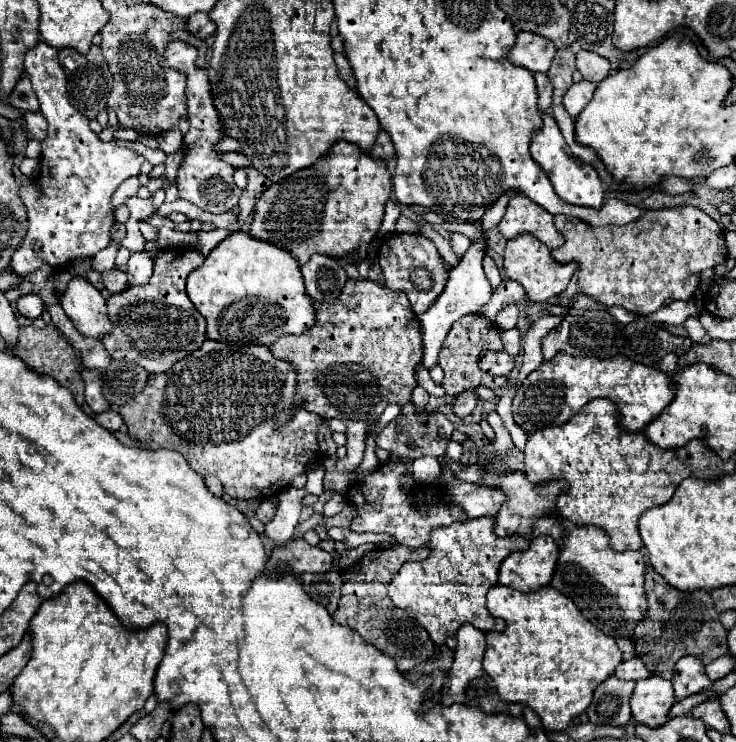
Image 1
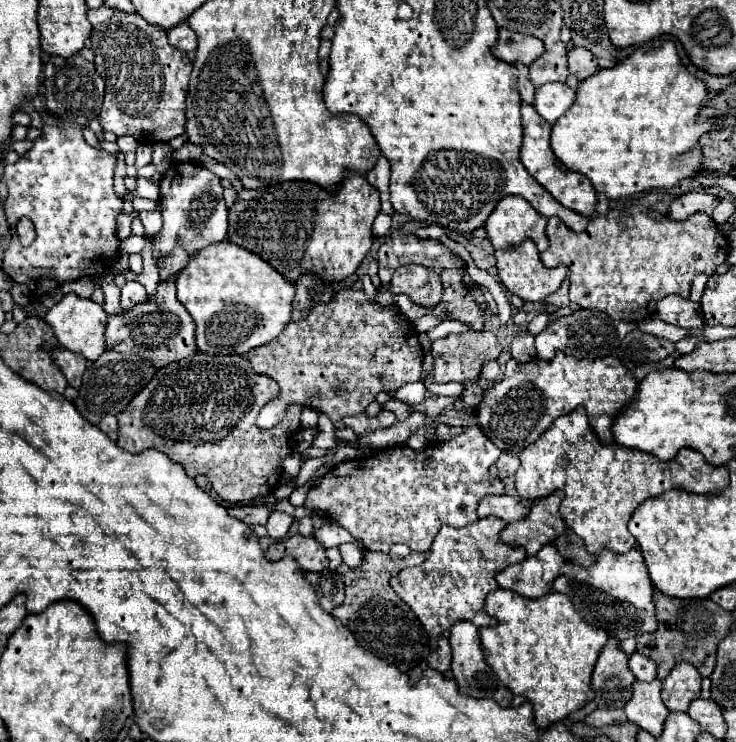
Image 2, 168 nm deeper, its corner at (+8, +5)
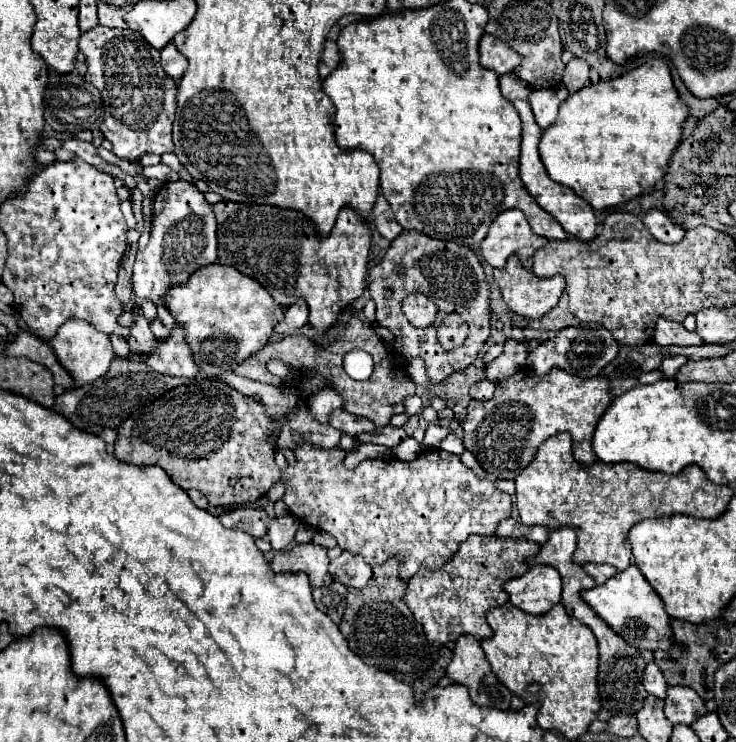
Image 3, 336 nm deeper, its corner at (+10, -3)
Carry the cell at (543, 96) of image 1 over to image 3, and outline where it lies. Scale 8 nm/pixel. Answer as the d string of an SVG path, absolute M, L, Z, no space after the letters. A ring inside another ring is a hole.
M502 74L500 76L500 92L508 100L516 100L516 98L528 100L530 88L526 88L526 84L522 84L522 80L518 80L518 76L514 76L514 74Z

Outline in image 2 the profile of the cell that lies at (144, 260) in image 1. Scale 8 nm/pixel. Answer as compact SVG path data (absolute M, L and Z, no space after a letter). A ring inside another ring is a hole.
M128 280L128 282L124 284L124 288L122 288L120 306L122 306L124 310L128 310L128 308L132 308L134 304L146 300L146 296L148 296L148 294L146 294L146 290L144 290L144 286L142 286L140 282L136 282L136 280Z

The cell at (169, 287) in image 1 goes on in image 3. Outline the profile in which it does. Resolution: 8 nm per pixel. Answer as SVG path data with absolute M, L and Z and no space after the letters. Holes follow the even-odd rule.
M176 326L170 332L170 338L160 342L158 352L142 358L152 370L166 374L166 376L178 376L178 378L194 378L198 374L198 366L194 364L192 352L184 340L184 328Z

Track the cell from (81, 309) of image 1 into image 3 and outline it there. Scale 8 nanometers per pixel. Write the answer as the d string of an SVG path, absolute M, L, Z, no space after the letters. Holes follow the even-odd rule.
M68 320L66 324L62 324L58 334L48 344L54 348L54 354L56 354L58 362L72 376L76 388L82 386L82 384L90 384L90 382L98 380L100 376L104 376L108 372L108 368L110 368L112 358L114 358L110 338L106 334L98 332L94 326L90 326L84 320Z

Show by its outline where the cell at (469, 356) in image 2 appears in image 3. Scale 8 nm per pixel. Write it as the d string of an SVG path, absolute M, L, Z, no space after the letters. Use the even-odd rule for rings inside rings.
M446 316L442 318L438 326L438 342L444 350L454 350L464 344L466 336L466 322L458 316Z

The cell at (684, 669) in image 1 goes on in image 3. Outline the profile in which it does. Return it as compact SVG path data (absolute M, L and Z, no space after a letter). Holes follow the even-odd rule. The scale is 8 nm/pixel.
M670 686L666 696L666 718L672 724L692 724L706 712L704 700L692 688Z

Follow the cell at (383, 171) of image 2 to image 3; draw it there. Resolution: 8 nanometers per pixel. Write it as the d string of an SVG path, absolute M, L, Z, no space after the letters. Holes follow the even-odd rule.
M378 196L378 202L376 202L376 206L374 206L374 224L376 224L378 232L380 232L386 240L390 240L390 242L392 242L394 238L398 238L400 232L402 232L402 226L396 224L394 214L392 214L392 208L390 208L390 204L386 202L384 196Z

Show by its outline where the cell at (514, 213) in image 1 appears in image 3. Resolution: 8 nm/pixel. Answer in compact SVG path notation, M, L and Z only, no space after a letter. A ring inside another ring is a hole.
M518 210L502 212L490 224L488 236L480 244L480 252L484 260L492 268L502 268L506 266L506 260L516 254L520 258L520 264L530 270L532 268L532 254L546 246L548 240L542 240L542 236L536 236L530 226L526 216Z

